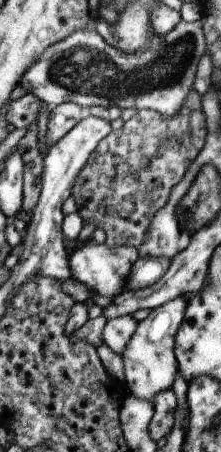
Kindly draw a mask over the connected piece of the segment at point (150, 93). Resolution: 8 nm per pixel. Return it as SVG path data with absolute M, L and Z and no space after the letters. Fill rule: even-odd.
M181 20L165 35L163 44L157 50L151 48L133 54L119 52L107 44L96 30L89 30L86 26L45 48L43 54L27 68L27 72L23 72L23 78L17 86L34 94L49 109L71 102L87 108L116 105L121 110L155 110L163 120L169 120L179 114L191 88L194 88L197 63L205 50L201 20L192 23Z

